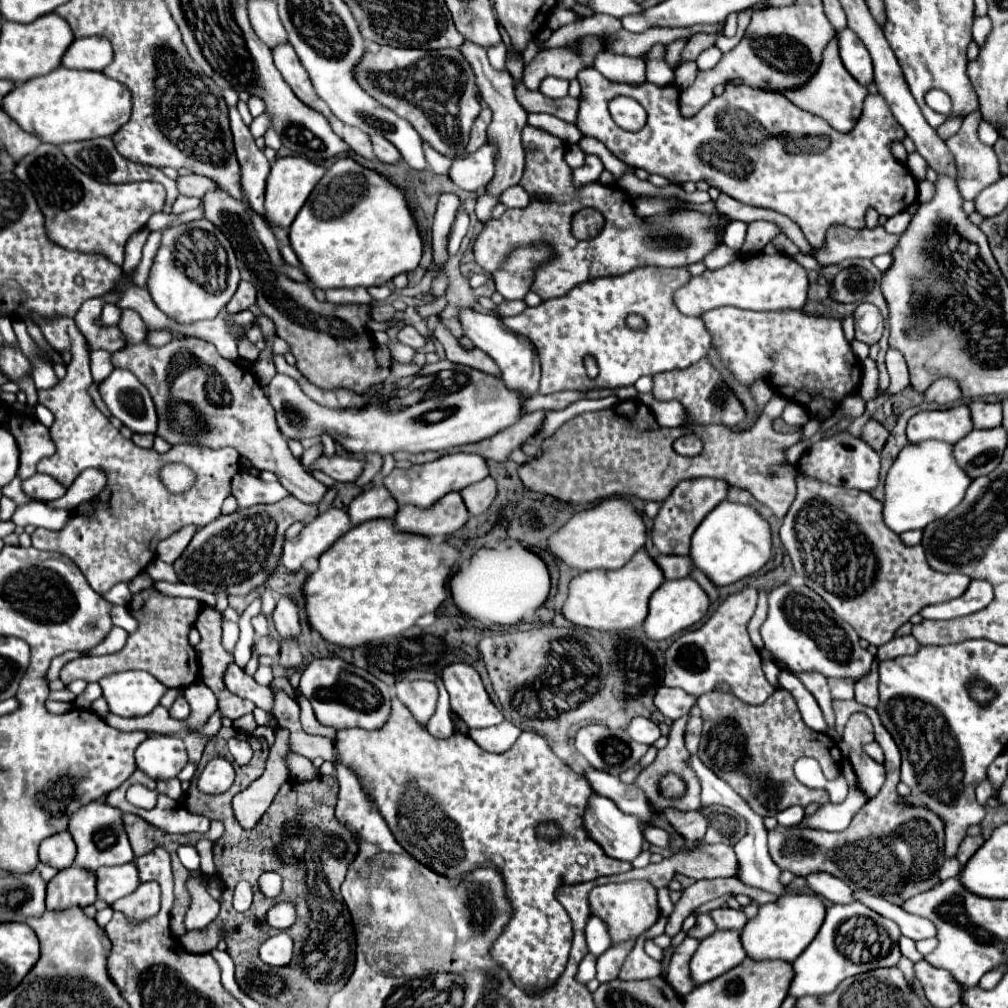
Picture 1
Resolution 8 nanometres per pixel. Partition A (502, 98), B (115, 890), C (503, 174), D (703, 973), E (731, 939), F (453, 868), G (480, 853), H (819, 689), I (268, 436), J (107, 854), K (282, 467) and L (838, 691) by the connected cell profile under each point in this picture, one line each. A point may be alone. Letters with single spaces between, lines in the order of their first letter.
A C
B
D E
F G
H
I K
J
L

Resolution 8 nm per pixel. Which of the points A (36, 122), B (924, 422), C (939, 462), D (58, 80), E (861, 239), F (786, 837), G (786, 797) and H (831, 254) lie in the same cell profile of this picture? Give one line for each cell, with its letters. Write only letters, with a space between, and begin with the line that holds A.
A D
B
C
E H
F
G

